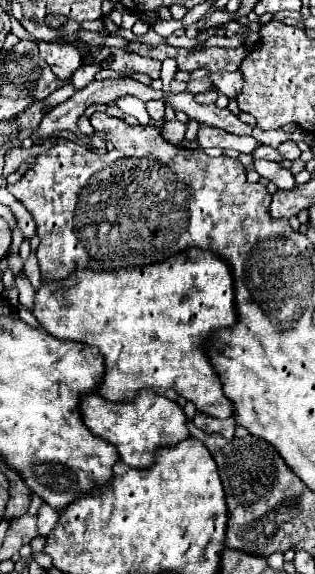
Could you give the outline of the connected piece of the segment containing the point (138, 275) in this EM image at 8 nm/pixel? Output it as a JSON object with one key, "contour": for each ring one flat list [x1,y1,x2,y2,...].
{"contour":[[188,248,162,262,126,268,114,272,78,270,66,280,42,282,36,292,36,320,46,332,60,340,76,340,88,346,96,346,106,360,106,378,98,386,98,394,112,402,132,402,140,390,166,390,172,388,178,396,194,402,198,412,214,418,234,416,234,404,226,398,222,382,204,350,204,342,210,332,234,326,236,306,232,274,226,260,212,250]]}

